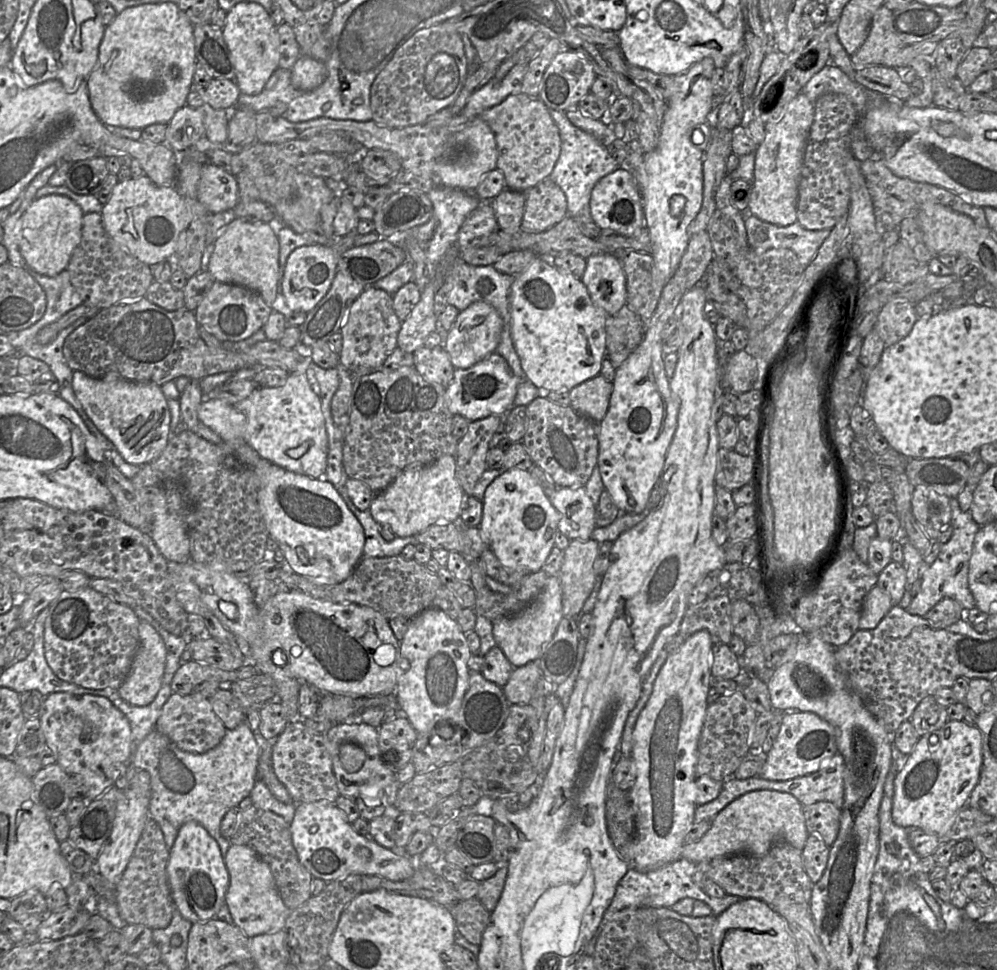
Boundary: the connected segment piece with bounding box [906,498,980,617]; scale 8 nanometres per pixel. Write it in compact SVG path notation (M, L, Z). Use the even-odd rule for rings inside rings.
M950 498L950 506L952 512L950 525L953 528L953 534L948 542L941 544L940 553L934 563L923 568L920 575L921 588L906 608L908 613L912 615L924 617L944 598L958 601L966 612L976 605L969 589L968 573L974 538L980 526L973 520L969 511L961 510L956 498Z

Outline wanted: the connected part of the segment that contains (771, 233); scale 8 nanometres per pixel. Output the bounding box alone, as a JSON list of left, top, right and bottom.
[744,215,831,268]

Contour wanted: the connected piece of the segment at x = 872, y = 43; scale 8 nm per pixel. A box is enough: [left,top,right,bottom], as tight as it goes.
[851,5,933,108]

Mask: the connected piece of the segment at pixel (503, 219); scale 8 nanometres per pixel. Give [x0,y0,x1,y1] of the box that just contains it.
[491,188,524,234]

